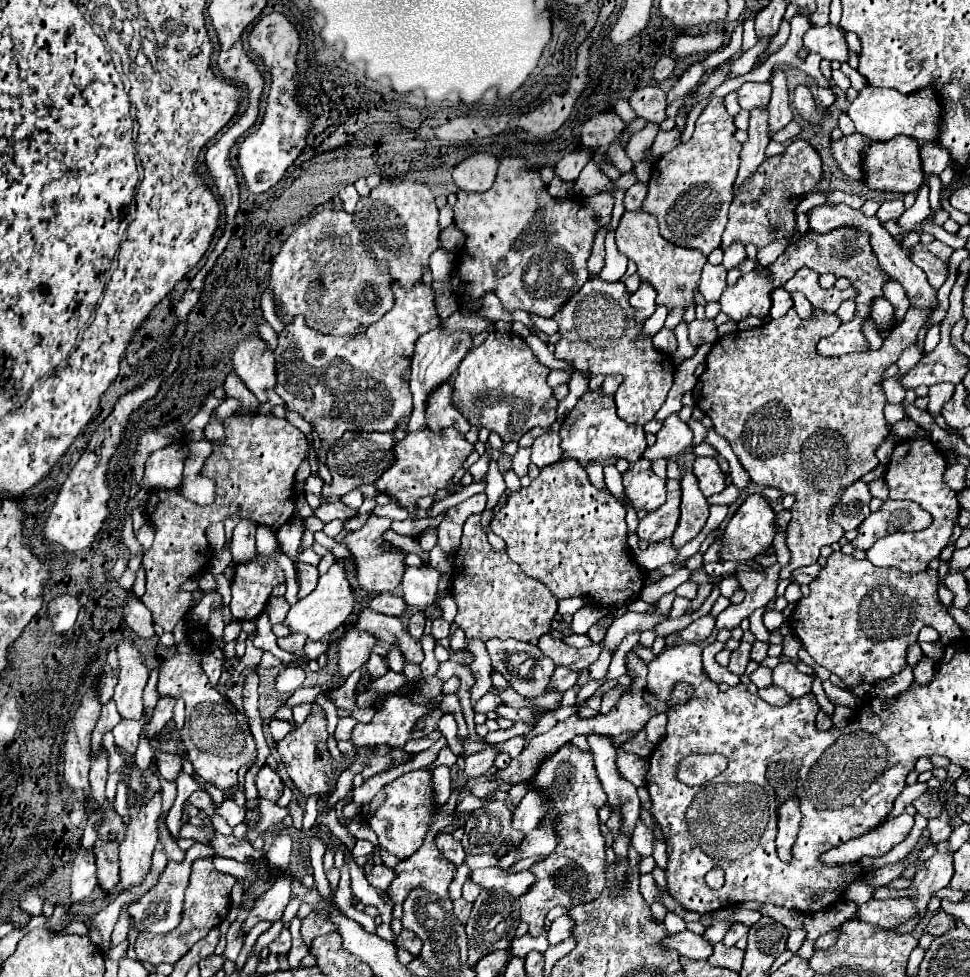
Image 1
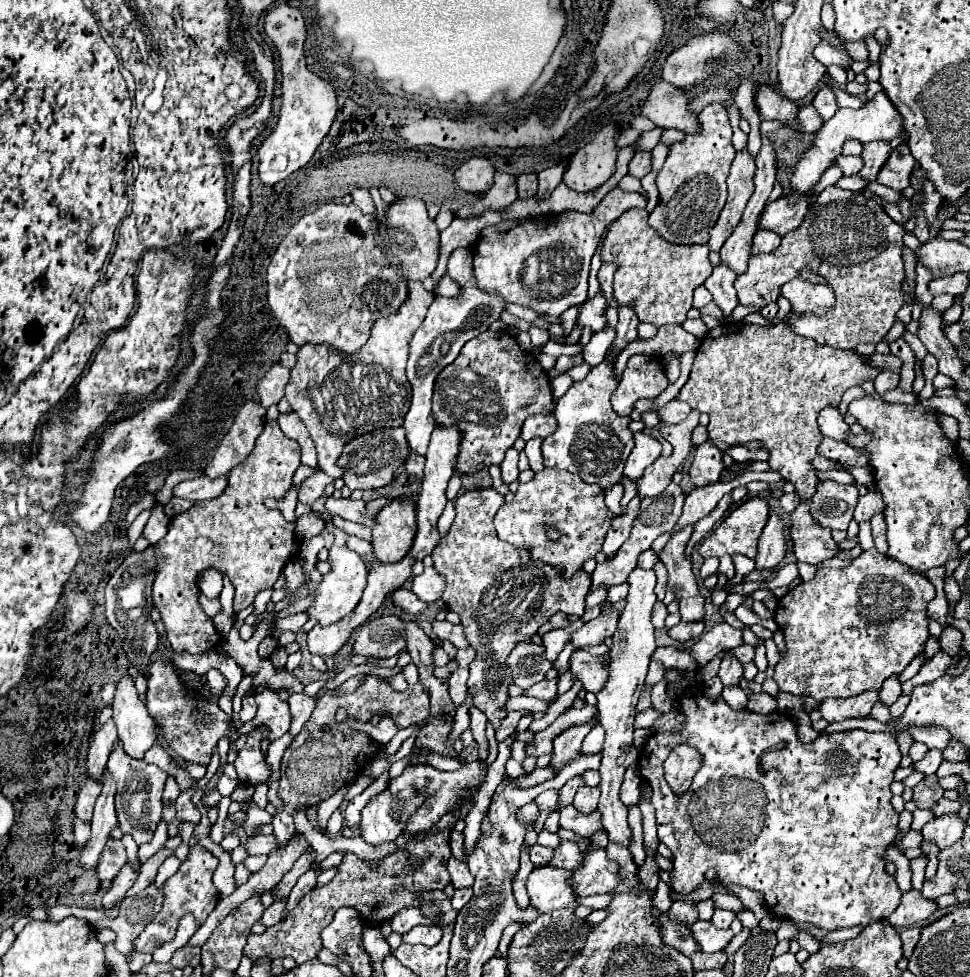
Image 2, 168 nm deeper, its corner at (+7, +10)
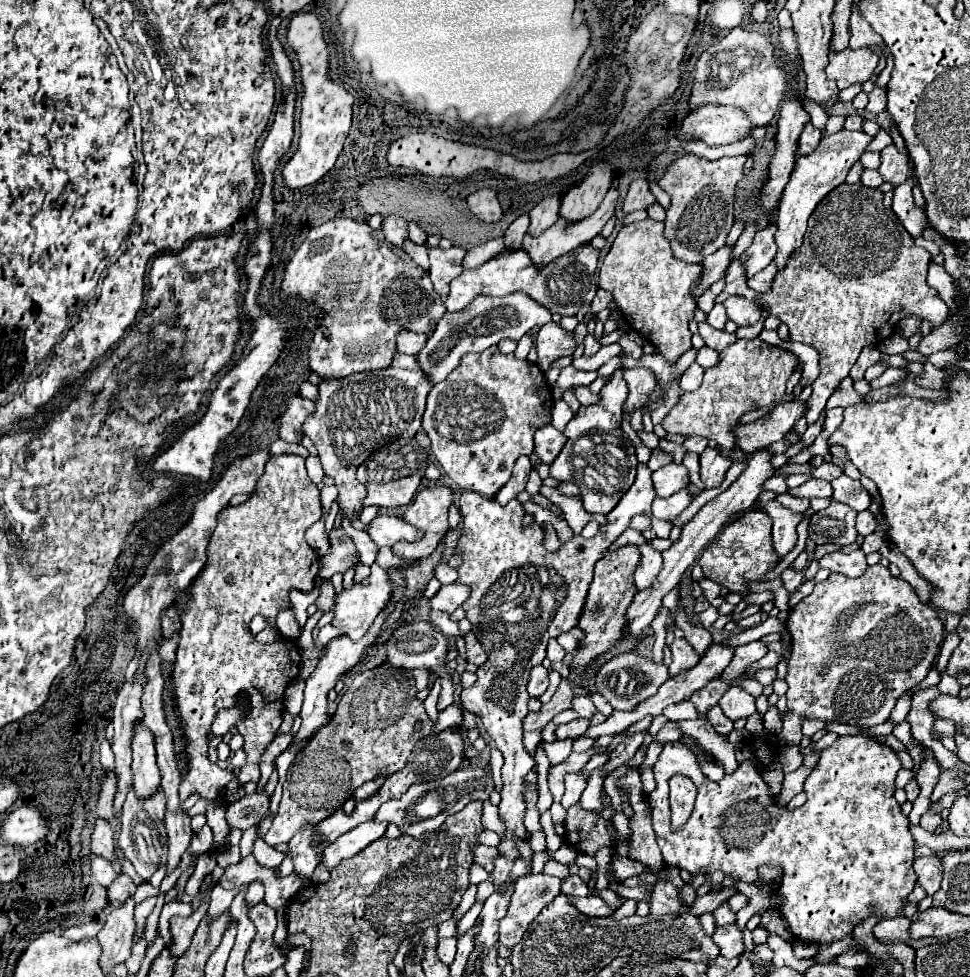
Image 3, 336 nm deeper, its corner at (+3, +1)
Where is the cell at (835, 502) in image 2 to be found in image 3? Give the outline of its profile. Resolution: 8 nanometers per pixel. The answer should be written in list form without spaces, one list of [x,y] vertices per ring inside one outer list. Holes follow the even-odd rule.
[[[832,501],[826,509],[812,515],[810,539],[816,545],[852,545],[858,537],[856,511],[844,503]]]

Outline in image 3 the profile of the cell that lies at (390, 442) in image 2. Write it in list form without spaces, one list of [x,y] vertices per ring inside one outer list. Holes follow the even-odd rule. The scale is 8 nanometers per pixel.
[[[400,439],[374,451],[370,459],[358,467],[358,473],[356,473],[360,477],[360,483],[368,487],[368,499],[364,503],[376,505],[376,507],[408,505],[420,487],[420,481],[428,467],[428,459],[430,455],[426,453],[426,449],[418,445],[416,439]]]

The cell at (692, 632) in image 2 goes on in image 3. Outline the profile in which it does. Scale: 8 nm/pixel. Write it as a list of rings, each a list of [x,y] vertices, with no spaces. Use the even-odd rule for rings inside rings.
[[[674,639],[674,643],[670,647],[672,647],[672,663],[668,667],[670,677],[674,677],[674,675],[678,675],[682,671],[692,669],[698,663],[698,659],[700,659],[692,651],[692,647],[688,647],[688,641],[686,639]]]

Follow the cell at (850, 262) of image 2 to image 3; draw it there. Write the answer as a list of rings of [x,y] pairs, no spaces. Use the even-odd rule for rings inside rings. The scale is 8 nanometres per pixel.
[[[842,183],[824,197],[824,203],[816,207],[812,219],[808,219],[808,231],[802,247],[792,255],[788,267],[780,271],[772,283],[772,291],[758,295],[758,301],[768,303],[770,315],[776,315],[788,325],[790,340],[814,347],[822,357],[820,375],[812,383],[812,397],[808,399],[808,425],[816,423],[826,407],[826,401],[836,387],[848,377],[862,347],[878,345],[896,331],[900,319],[916,313],[928,319],[932,327],[940,327],[948,317],[948,305],[926,283],[930,265],[930,253],[916,247],[900,219],[890,207],[884,207],[884,193],[880,189],[864,187],[862,183]]]

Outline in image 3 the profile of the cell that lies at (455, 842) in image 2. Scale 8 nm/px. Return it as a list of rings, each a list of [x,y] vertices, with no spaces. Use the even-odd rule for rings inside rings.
[[[476,845],[474,847],[474,863],[480,863],[488,873],[494,871],[494,859],[496,859],[496,847],[486,847],[486,845]]]

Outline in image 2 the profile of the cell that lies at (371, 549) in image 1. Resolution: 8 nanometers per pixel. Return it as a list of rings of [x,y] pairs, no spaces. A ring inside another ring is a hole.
[[[390,504],[384,506],[378,514],[376,514],[376,526],[372,528],[372,548],[374,554],[380,562],[388,564],[388,562],[398,562],[404,558],[408,546],[412,546],[412,538],[416,534],[416,512],[410,504]]]

